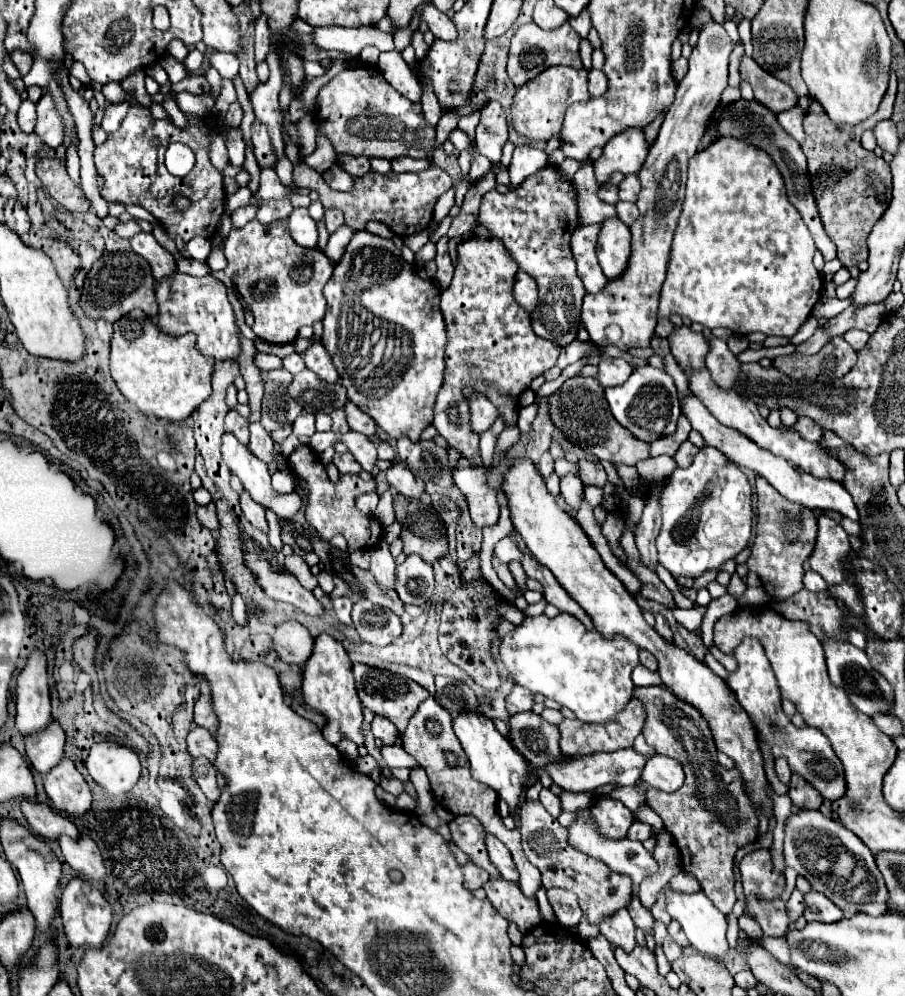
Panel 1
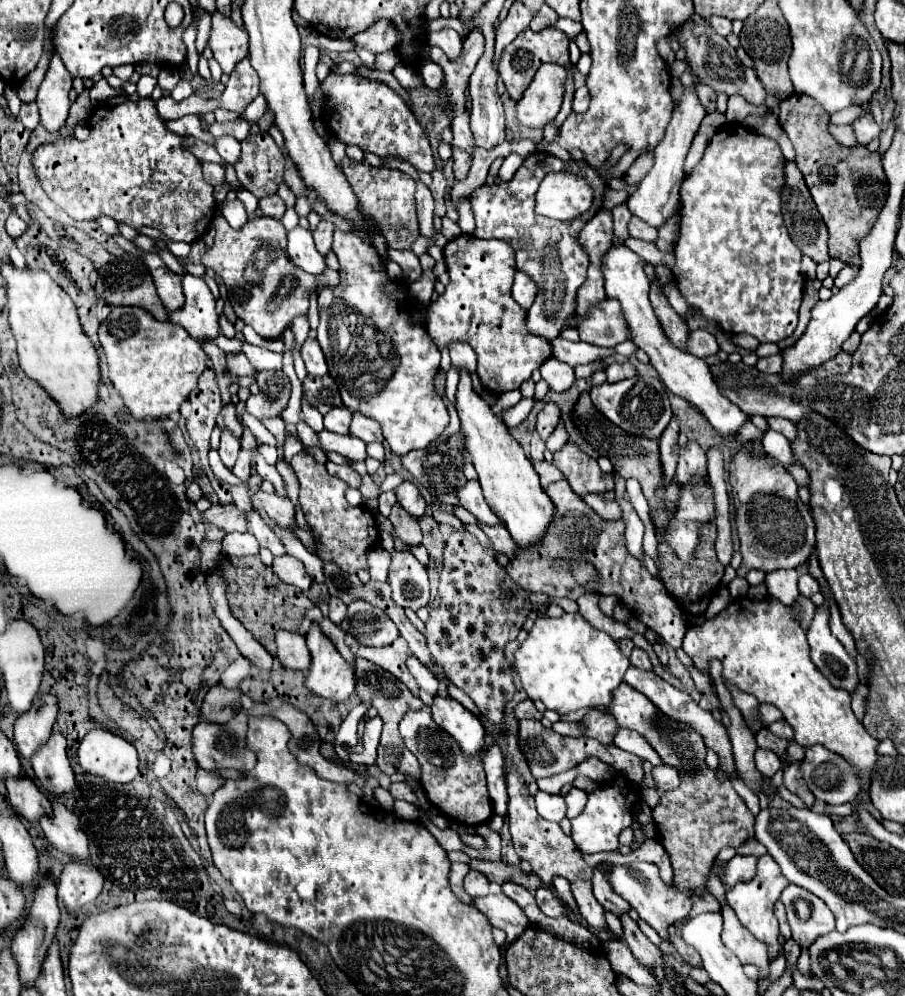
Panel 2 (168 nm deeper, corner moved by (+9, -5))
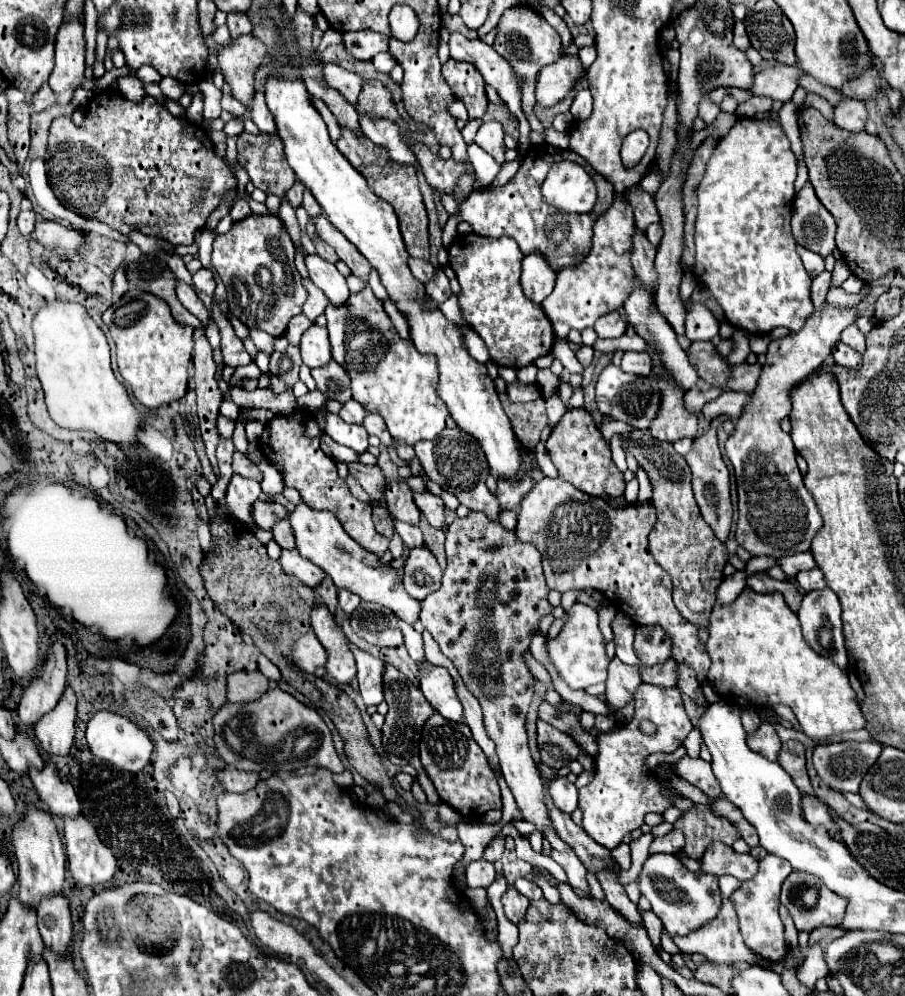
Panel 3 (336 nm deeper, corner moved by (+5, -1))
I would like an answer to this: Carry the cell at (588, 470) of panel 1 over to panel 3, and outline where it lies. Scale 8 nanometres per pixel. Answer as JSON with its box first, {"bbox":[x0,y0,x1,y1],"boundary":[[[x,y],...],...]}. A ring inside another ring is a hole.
{"bbox":[545,409,625,495],"boundary":[[[571,409],[563,415],[563,419],[553,429],[551,437],[545,443],[555,467],[559,469],[559,477],[575,485],[577,489],[585,491],[587,495],[623,495],[625,483],[623,473],[615,467],[611,459],[609,445],[605,443],[603,435],[597,431],[591,415],[585,409]]]}

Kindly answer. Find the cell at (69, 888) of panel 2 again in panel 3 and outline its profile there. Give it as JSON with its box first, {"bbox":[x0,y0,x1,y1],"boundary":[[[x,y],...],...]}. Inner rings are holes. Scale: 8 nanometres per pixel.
{"bbox":[63,815,117,883],"boundary":[[[79,815],[79,819],[65,819],[63,837],[69,873],[75,883],[107,883],[113,877],[117,861],[83,815]]]}

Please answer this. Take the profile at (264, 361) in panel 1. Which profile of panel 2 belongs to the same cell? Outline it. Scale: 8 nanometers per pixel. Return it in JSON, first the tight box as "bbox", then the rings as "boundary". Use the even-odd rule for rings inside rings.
{"bbox":[227,353,257,375],"boundary":[[[229,353],[227,355],[227,371],[231,375],[255,375],[257,371],[253,369],[253,365],[247,361],[247,357],[243,353]]]}

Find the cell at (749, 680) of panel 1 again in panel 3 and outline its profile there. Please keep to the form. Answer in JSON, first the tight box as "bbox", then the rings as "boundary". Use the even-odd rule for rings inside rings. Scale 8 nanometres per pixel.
{"bbox":[813,741,881,793],"boundary":[[[877,741],[817,745],[813,751],[813,765],[827,787],[841,793],[857,793],[865,771],[869,771],[869,767],[877,761],[879,753],[881,745]]]}

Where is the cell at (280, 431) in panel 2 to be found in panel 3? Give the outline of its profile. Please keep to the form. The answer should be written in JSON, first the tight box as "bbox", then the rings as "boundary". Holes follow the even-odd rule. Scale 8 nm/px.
{"bbox":[232,417,249,454],"boundary":[[[243,417],[235,423],[235,433],[233,433],[232,440],[235,446],[235,450],[246,454],[249,442],[245,434],[245,423],[249,421],[249,417]]]}

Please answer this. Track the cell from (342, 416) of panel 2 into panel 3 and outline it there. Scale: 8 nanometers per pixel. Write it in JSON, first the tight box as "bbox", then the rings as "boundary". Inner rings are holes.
{"bbox":[339,401,365,423],"boundary":[[[347,401],[341,411],[339,411],[339,417],[345,421],[345,423],[363,423],[363,417],[365,417],[365,409],[357,403],[357,401]]]}

